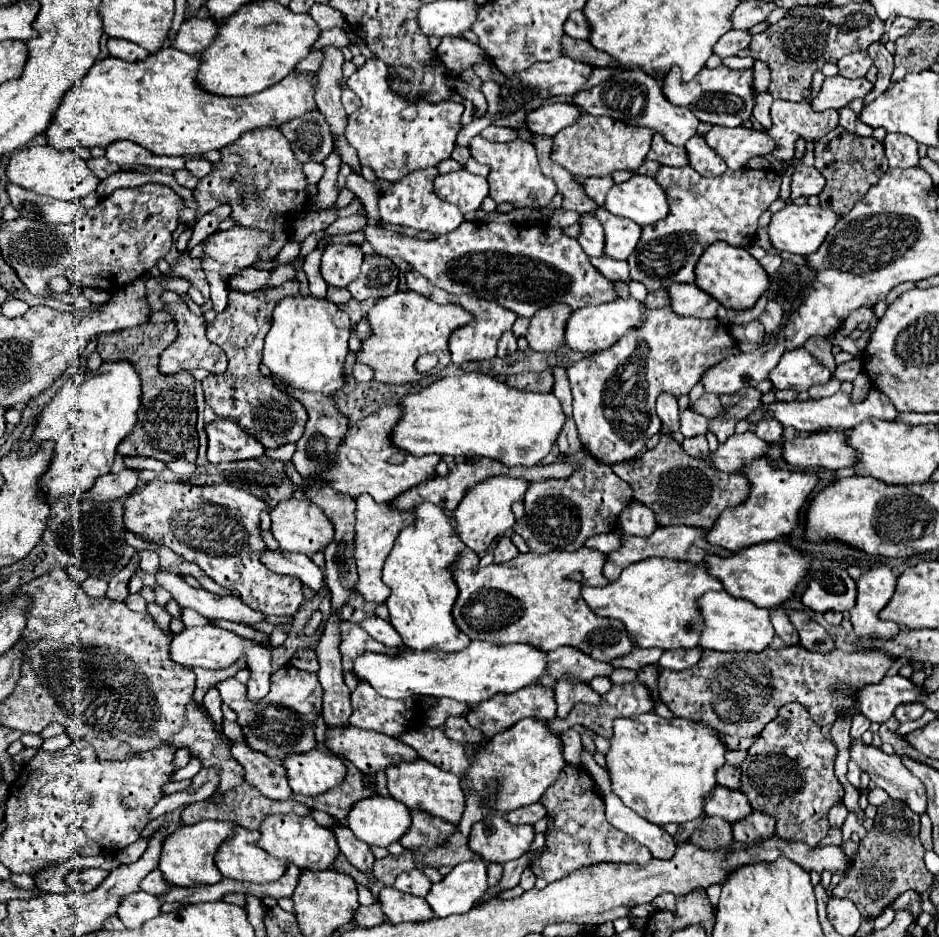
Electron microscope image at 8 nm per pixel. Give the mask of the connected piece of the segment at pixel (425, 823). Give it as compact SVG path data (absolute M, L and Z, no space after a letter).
M409 810L411 812L411 826L403 838L399 838L399 844L403 848L435 848L447 840L449 834L453 834L457 828L437 816L429 816L421 810Z

